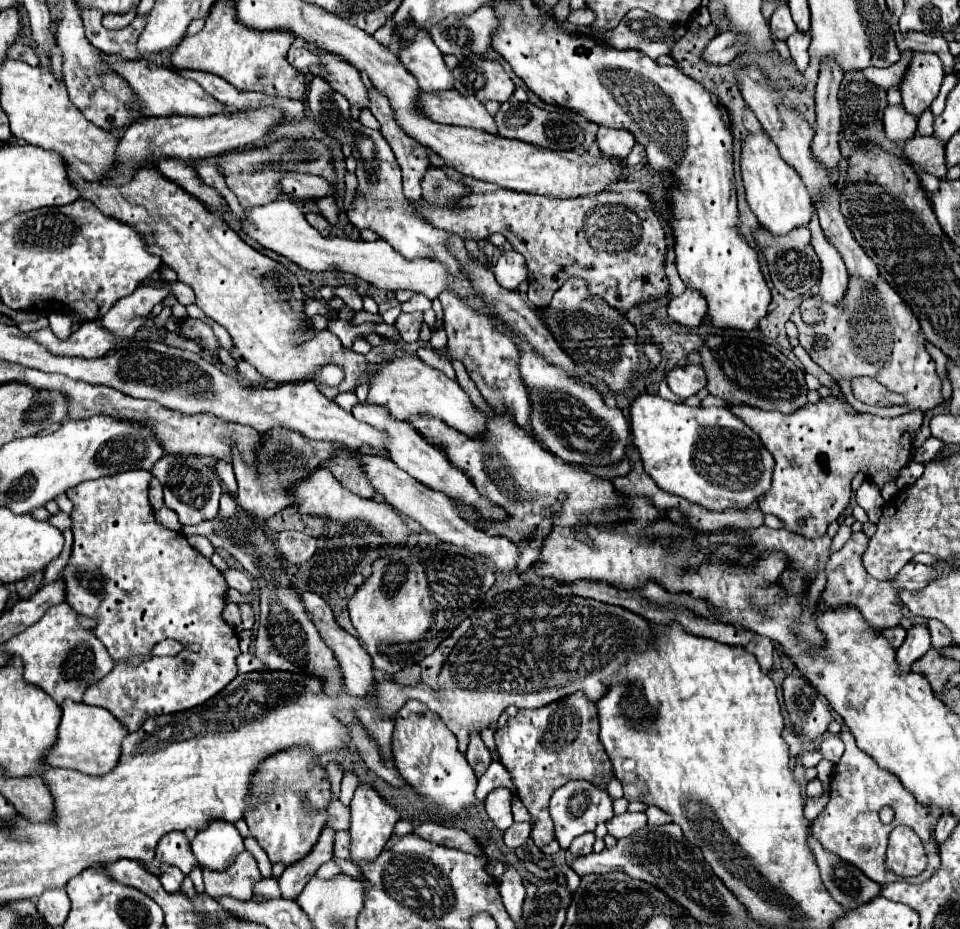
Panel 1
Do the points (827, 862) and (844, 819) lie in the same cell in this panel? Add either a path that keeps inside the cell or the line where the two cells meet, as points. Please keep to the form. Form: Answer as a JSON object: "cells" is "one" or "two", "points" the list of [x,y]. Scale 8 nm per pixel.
{"cells":"two","points":[[811,836],[815,836],[816,840],[820,841],[824,850],[836,854],[844,862],[853,864],[855,867]]}

